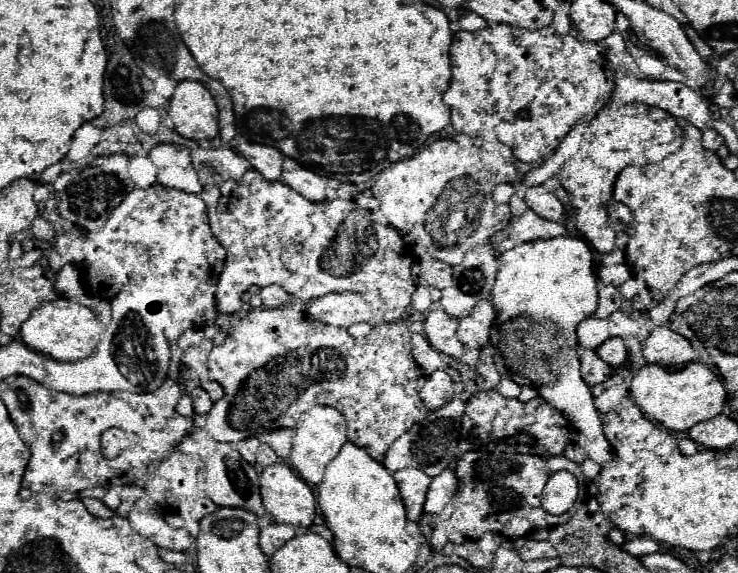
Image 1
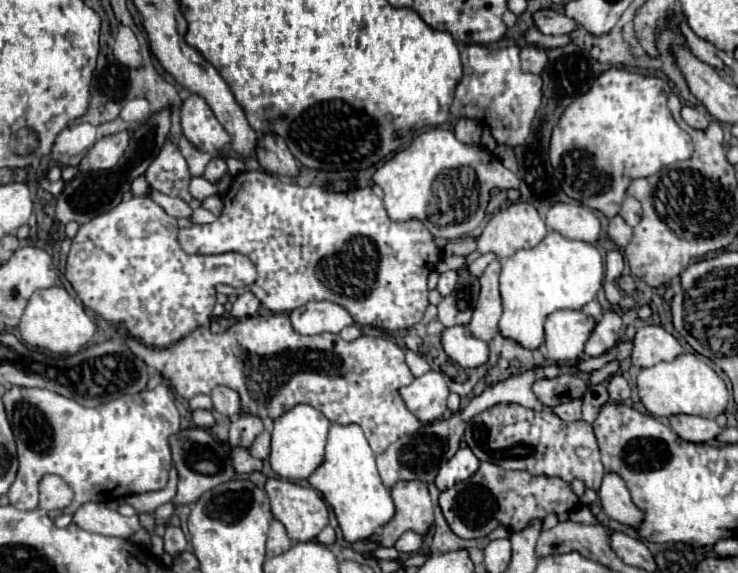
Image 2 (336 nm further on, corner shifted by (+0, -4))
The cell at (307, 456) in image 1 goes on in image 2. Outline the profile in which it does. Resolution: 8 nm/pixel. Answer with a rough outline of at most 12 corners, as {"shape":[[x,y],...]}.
{"shape":[[311,405],[273,421],[271,467],[303,481],[323,463],[331,423]]}

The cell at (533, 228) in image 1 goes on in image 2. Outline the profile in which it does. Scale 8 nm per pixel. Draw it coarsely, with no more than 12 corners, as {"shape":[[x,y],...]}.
{"shape":[[511,203],[479,235],[475,259],[505,259],[539,245],[545,221],[529,203]]}

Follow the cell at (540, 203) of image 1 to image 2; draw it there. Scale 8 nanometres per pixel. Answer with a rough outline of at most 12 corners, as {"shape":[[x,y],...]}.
{"shape":[[557,203],[545,213],[551,231],[593,243],[601,223],[589,207]]}

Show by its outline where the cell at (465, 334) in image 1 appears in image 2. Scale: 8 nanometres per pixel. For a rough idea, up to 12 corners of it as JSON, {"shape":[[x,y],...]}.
{"shape":[[499,261],[479,277],[471,335],[491,341],[503,311]]}

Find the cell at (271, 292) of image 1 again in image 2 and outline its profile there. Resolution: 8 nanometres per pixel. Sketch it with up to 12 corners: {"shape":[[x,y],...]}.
{"shape":[[243,293],[233,303],[231,317],[255,315],[261,301]]}

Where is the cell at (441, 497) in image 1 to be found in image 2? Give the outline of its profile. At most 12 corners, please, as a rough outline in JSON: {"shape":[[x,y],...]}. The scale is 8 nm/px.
{"shape":[[469,447],[457,451],[439,469],[435,485],[439,491],[469,479],[479,459]]}

